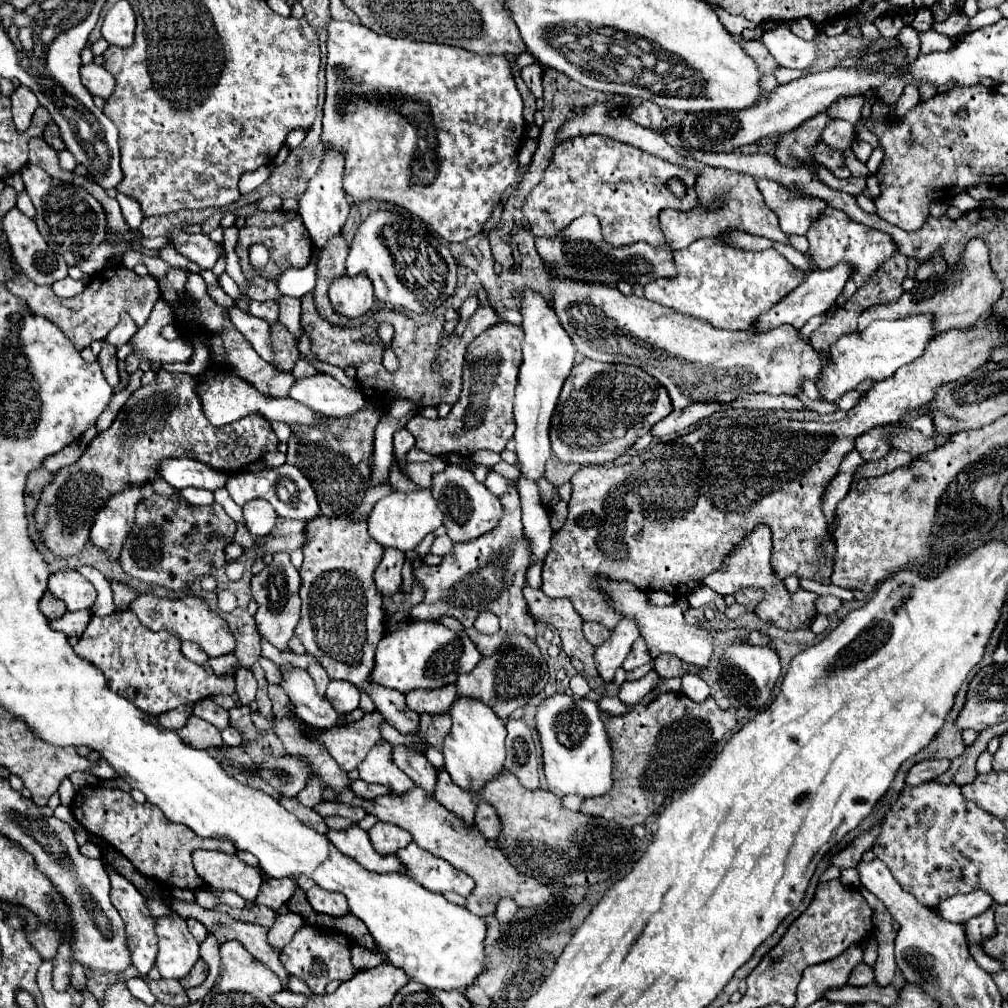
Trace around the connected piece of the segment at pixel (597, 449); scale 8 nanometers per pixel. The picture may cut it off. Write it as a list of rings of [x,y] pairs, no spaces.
[[[585,359],[567,377],[551,423],[551,449],[561,463],[605,465],[621,457],[639,437],[671,413],[667,391],[631,365],[611,365]]]

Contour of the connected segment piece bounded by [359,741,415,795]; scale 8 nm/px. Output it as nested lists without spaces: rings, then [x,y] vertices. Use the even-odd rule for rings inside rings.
[[[381,741],[359,765],[359,775],[367,783],[379,783],[389,789],[391,795],[405,795],[415,783],[391,761],[391,745]]]

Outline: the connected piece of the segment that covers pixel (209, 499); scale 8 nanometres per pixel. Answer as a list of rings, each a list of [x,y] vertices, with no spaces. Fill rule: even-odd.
[[[183,489],[179,493],[187,503],[193,503],[193,505],[211,505],[213,503],[213,495],[205,489]]]

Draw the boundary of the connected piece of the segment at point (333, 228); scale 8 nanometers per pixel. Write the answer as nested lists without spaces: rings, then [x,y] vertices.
[[[329,151],[323,157],[323,163],[321,163],[317,175],[309,181],[307,191],[299,199],[299,215],[301,215],[301,219],[303,219],[303,223],[305,223],[307,231],[309,231],[309,235],[313,239],[313,245],[317,249],[323,249],[331,237],[339,235],[341,227],[347,221],[351,205],[349,205],[349,197],[343,191],[341,179],[343,179],[343,157],[337,155],[335,151]]]

